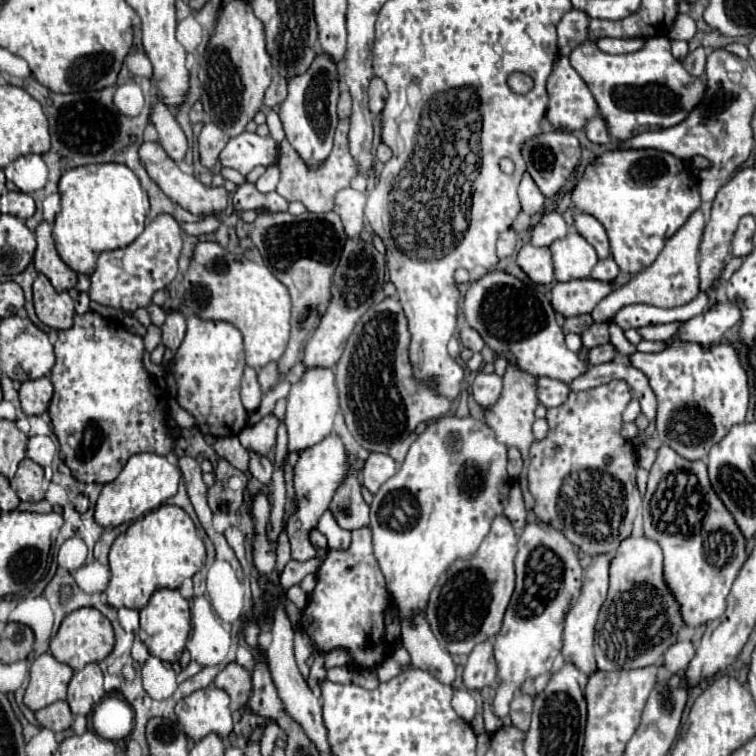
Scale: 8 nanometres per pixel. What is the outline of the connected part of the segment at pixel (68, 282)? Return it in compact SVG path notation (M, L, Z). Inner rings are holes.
M41 221L37 225L37 229L35 229L37 251L33 257L33 265L39 273L43 273L51 281L51 285L57 291L69 291L77 283L77 273L61 261L61 257L55 249L53 237L51 237L51 229L53 229L53 225L49 221Z

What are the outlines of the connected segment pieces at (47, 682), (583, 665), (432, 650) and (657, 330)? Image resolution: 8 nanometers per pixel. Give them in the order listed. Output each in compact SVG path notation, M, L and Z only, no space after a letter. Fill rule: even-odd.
M51 653L39 655L31 665L31 679L25 691L25 705L31 711L39 711L55 701L67 697L67 685L73 677L73 669L57 661Z
M597 555L597 557L593 557L591 567L585 571L583 591L581 591L579 599L567 613L565 629L563 629L563 647L561 647L565 661L573 663L579 671L585 671L585 675L591 675L597 671L595 659L593 659L593 637L595 637L595 623L597 623L599 609L607 597L607 587L609 587L609 557Z
M418 613L413 619L401 619L401 643L411 655L411 665L429 671L437 681L451 685L455 681L455 663L451 655L439 647L431 633L425 613ZM415 623L417 627L411 627Z
M669 323L669 325L649 325L639 327L639 335L643 335L647 341L667 341L675 335L675 331L681 327L681 323Z

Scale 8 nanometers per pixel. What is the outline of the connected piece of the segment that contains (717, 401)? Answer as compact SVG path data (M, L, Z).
M673 341L659 353L635 351L629 355L629 363L649 377L659 401L657 435L681 457L689 461L703 459L733 425L745 421L749 383L739 365L737 353L729 343L719 343L715 349L705 349L697 343Z

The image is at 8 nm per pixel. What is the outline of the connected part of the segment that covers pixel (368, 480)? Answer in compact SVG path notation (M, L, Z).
M371 453L369 459L363 465L361 471L361 483L371 491L377 493L377 489L391 479L397 473L397 463L393 461L391 455L385 453Z

